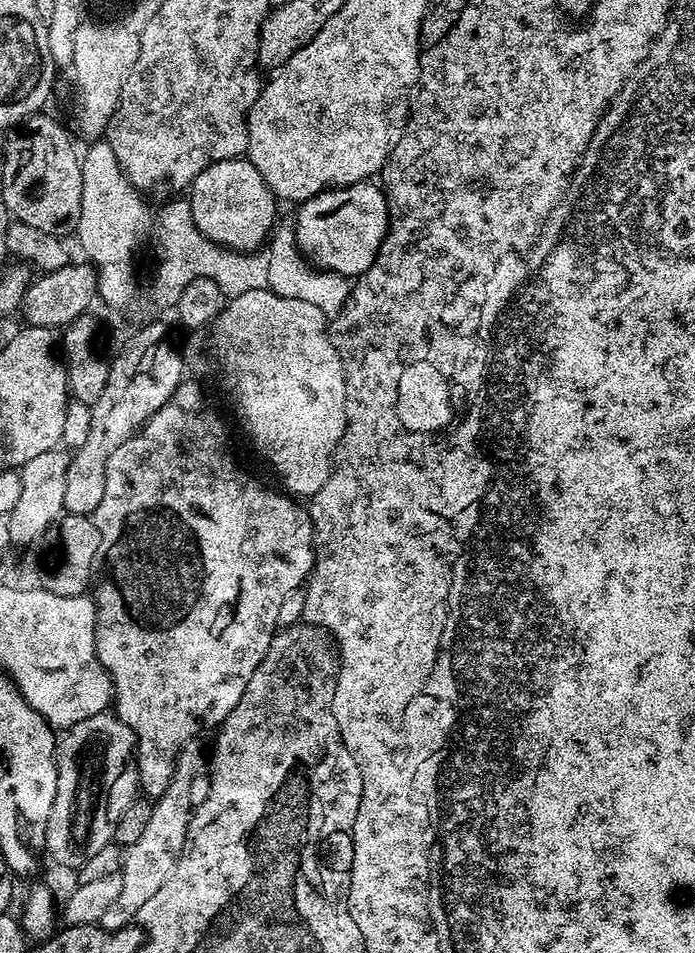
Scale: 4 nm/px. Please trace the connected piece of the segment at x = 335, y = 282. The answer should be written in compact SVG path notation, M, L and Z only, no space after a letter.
M283 224L272 229L266 244L270 264L268 291L282 298L298 298L301 302L310 302L313 306L318 306L318 310L322 310L325 316L329 318L335 316L348 300L349 281L340 272L329 272L316 266L309 266L296 246L293 225Z

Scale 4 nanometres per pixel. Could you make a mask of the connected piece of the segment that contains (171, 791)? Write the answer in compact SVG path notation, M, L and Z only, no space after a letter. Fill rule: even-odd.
M173 780L166 786L166 790L158 796L152 804L149 825L141 837L132 844L127 845L121 861L121 890L113 905L102 914L99 927L108 932L117 932L119 929L129 927L136 919L137 912L143 903L159 887L164 886L166 879L177 865L178 858L185 848L185 840L188 837L189 818L194 810L190 802L191 782Z

